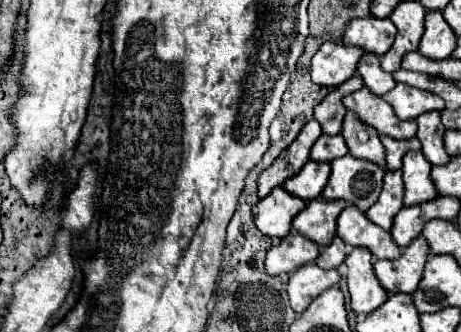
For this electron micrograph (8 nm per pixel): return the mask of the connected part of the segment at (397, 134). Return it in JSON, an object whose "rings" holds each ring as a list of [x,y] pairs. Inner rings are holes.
{"rings":[[[365,87],[343,97],[343,105],[357,113],[363,123],[375,127],[381,135],[389,135],[393,139],[411,139],[417,133],[417,123],[413,119],[397,119],[391,105],[387,105],[379,95],[369,93]]]}

